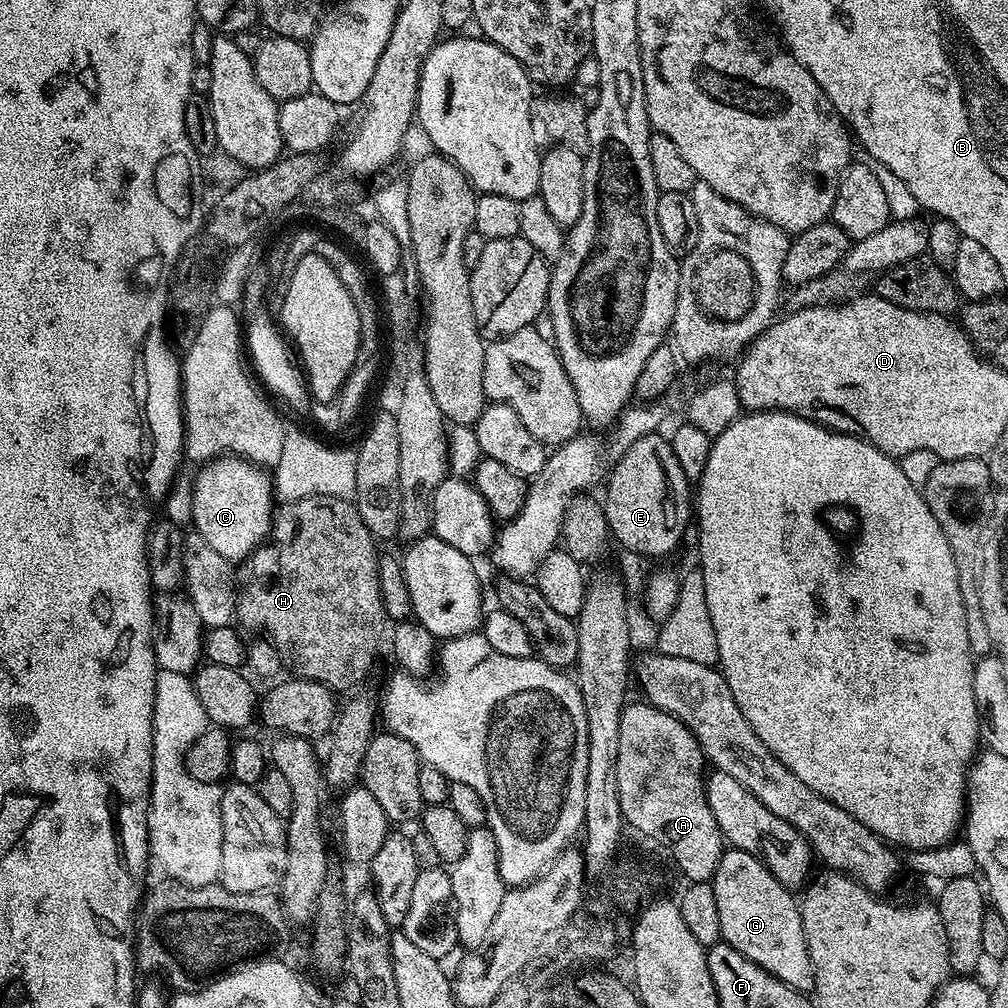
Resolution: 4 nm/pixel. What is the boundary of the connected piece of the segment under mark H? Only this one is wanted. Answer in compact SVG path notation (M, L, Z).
M307 496L306 498L302 498L301 500L289 500L287 502L281 503L279 507L275 509L274 515L272 517L272 530L267 540L264 541L263 544L260 545L259 548L256 549L255 552L252 553L250 557L250 565L252 564L252 568L248 568L243 573L242 571L239 573L238 580L238 620L241 620L242 623L245 624L248 628L261 628L263 635L267 637L267 639L271 640L273 647L278 650L278 654L280 655L281 660L284 661L285 669L294 671L293 673L299 674L303 679L313 680L314 682L318 682L319 684L325 684L326 687L335 690L337 693L344 692L347 693L349 690L347 688L352 688L355 684L360 684L364 680L364 675L367 674L368 671L372 668L372 659L376 656L376 643L380 640L380 627L383 624L386 624L386 617L384 614L384 607L382 606L382 596L380 594L380 587L378 586L378 551L376 552L376 547L378 547L377 541L370 534L370 530L366 530L366 522L362 522L362 518L358 514L358 510L356 509L355 503L351 499L345 498L343 496Z

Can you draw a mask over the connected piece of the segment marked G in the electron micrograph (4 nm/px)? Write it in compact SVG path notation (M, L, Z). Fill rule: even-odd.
M733 847L721 854L710 883L714 902L718 902L721 941L786 986L805 994L815 993L814 962L810 962L800 906L790 889L782 886L758 858Z

